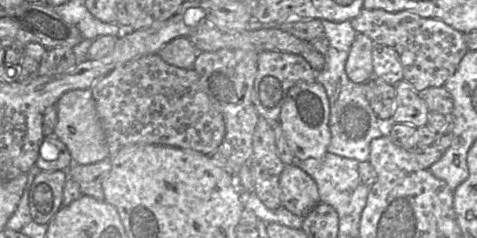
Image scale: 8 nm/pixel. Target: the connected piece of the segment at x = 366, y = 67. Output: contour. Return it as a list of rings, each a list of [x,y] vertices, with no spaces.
[[[356,33],[346,64],[348,78],[356,83],[366,83],[373,76],[372,49],[374,42],[364,34]]]

